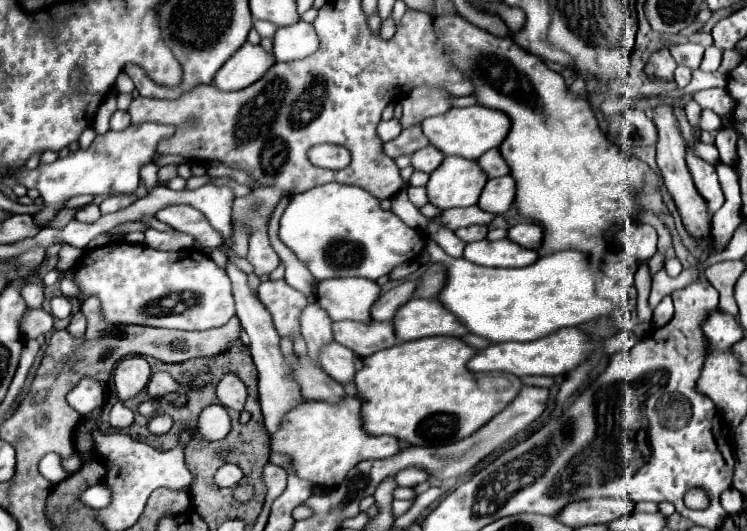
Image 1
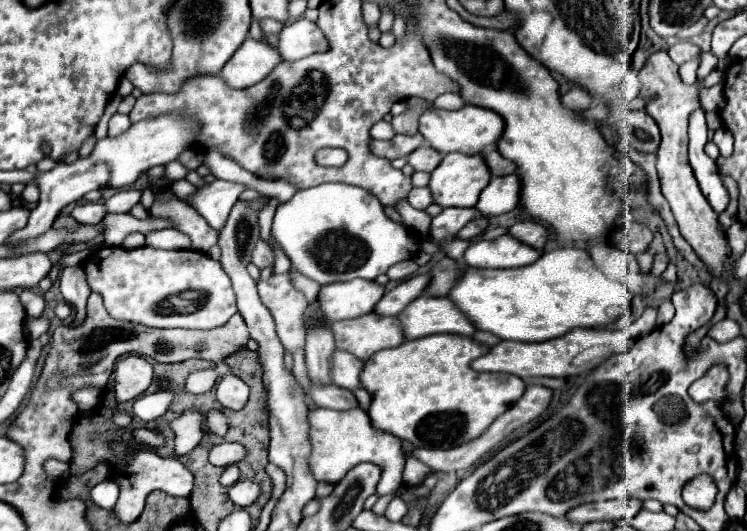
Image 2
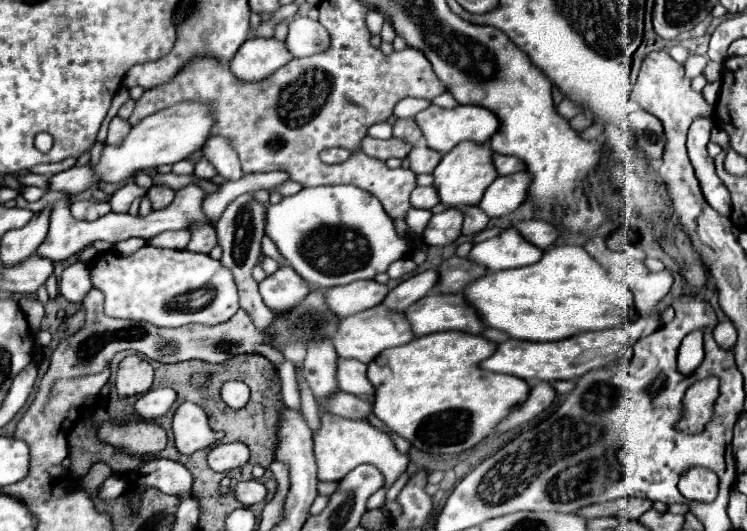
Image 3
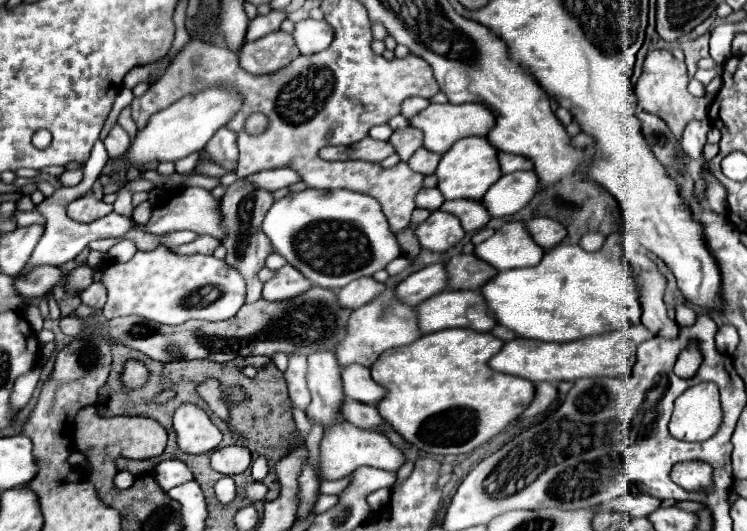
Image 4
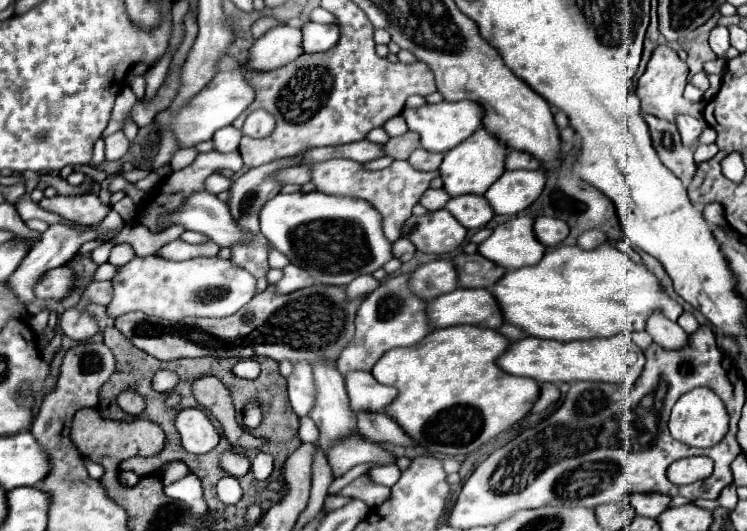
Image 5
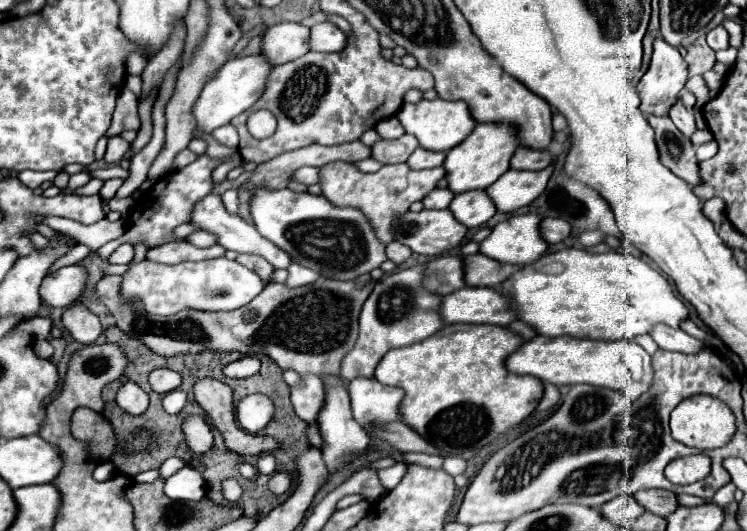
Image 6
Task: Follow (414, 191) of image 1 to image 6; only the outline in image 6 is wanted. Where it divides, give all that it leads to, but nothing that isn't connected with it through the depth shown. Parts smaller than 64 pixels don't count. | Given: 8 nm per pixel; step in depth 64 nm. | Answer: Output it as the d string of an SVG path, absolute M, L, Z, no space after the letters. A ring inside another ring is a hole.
M434 188L432 192L428 192L428 196L424 196L422 204L424 208L448 208L448 204L452 202L454 194L450 190L440 190L440 188Z

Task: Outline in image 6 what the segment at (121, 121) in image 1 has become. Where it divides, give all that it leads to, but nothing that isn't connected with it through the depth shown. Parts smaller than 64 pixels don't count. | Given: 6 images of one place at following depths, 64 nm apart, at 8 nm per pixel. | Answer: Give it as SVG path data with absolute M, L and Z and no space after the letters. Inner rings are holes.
M112 136L112 138L108 138L108 148L106 148L104 160L108 164L116 164L116 162L120 162L124 158L128 148L130 148L130 144L122 136Z

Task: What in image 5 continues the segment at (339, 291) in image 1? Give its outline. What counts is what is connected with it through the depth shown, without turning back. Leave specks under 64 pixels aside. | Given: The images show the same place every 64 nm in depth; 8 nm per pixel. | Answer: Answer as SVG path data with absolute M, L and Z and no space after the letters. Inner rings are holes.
M358 276L356 280L352 280L346 288L348 288L348 296L368 296L376 290L376 286L380 286L380 282L372 276Z

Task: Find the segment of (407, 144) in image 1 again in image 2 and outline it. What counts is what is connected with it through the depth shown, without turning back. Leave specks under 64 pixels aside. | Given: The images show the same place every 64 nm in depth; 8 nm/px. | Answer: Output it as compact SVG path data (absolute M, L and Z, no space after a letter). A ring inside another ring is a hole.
M396 134L392 140L384 142L384 140L374 140L372 142L372 152L376 156L394 160L394 158L402 158L408 156L410 152L414 152L418 146L424 144L424 136L416 134L416 136L408 136L408 134Z

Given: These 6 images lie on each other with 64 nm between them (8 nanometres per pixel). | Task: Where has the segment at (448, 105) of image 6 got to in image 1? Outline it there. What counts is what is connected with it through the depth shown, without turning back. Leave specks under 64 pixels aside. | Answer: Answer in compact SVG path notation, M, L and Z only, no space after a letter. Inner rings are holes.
M468 106L468 108L452 108L446 114L426 118L422 122L422 130L428 136L430 144L436 146L446 156L462 156L468 160L480 158L486 150L498 148L510 132L510 118L500 110L490 110L486 106Z

